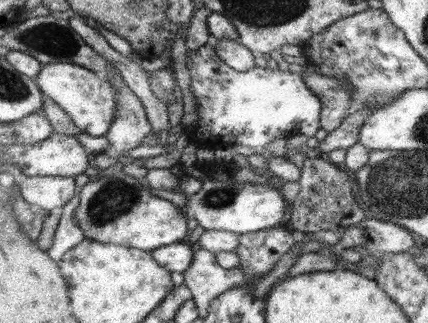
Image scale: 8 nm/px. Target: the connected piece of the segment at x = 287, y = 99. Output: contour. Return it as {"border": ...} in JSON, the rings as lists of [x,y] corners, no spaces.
{"border":[[[213,40],[200,47],[196,53],[187,53],[186,67],[190,71],[190,92],[198,100],[196,109],[197,120],[187,133],[191,142],[197,146],[220,148],[222,146],[248,145],[256,150],[256,154],[264,155],[268,162],[267,174],[275,174],[284,181],[298,181],[300,169],[290,162],[285,162],[269,152],[265,147],[270,145],[280,134],[286,138],[294,133],[315,134],[320,129],[320,114],[322,103],[318,96],[304,83],[302,73],[294,73],[292,69],[284,72],[269,68],[256,67],[255,69],[240,72],[232,70],[214,51]]]}

